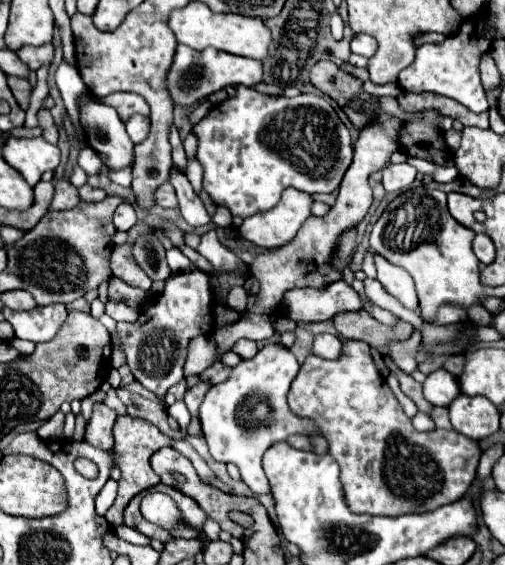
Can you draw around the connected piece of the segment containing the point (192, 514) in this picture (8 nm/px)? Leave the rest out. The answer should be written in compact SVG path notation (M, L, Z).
M156 484L156 486L152 486L148 492L164 492L164 494L168 494L172 500L176 500L176 506L178 506L184 522L186 522L188 526L196 528L196 530L202 530L204 520L206 520L208 516L200 510L200 506L198 506L196 502L192 502L192 498L188 498L188 496L180 494L176 488L170 488L170 486L164 486L164 484Z

